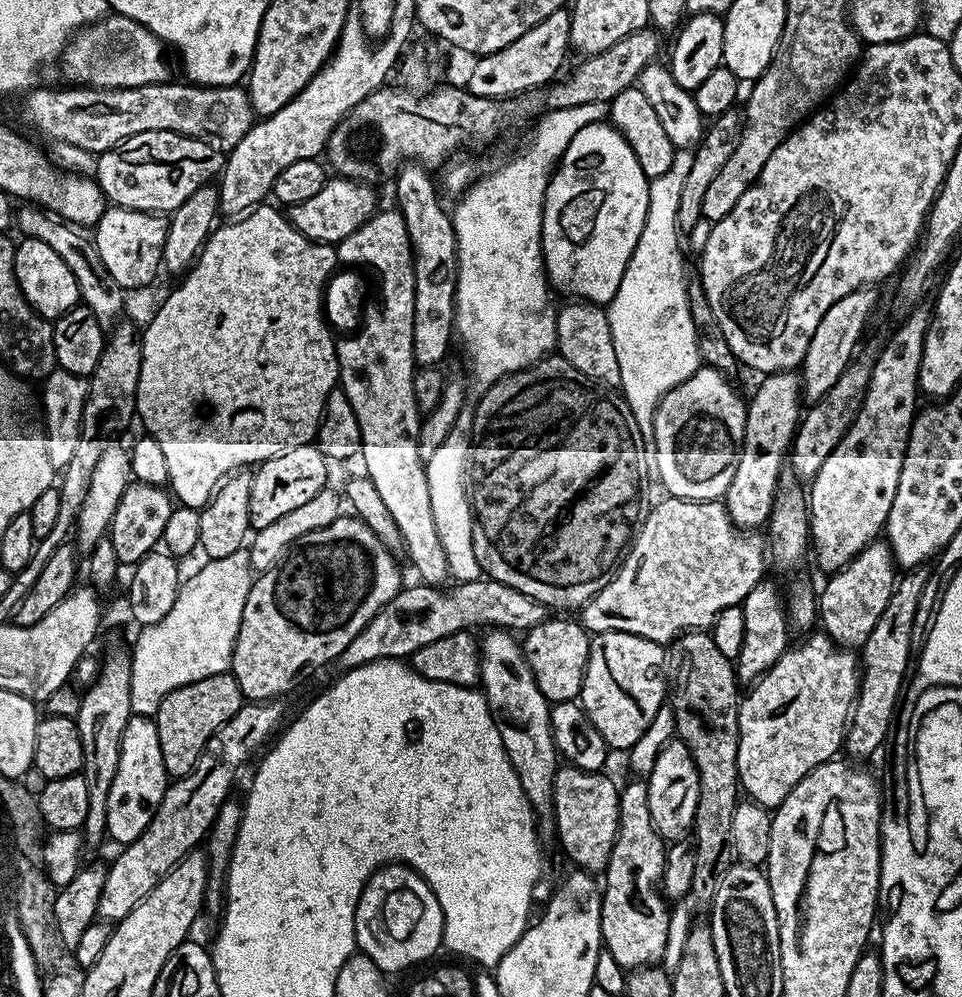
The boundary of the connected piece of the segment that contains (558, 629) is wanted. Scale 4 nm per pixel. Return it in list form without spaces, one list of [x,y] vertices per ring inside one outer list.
[[[545,618],[541,624],[528,629],[522,636],[524,657],[538,682],[538,690],[542,690],[542,694],[552,704],[576,700],[584,681],[590,636],[583,624],[572,620]]]

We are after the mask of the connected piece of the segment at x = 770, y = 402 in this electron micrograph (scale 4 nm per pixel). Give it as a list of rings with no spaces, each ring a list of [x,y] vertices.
[[[795,371],[770,372],[756,388],[752,400],[747,401],[746,430],[742,442],[742,454],[738,458],[738,470],[722,498],[730,518],[741,530],[760,530],[768,523],[774,506],[776,487],[780,473],[785,471],[790,456],[792,438],[800,426],[802,415],[802,389]]]

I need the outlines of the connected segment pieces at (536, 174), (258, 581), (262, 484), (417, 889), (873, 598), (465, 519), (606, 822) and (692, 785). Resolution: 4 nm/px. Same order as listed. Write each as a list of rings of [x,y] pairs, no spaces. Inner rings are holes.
[[[590,102],[586,106],[566,106],[566,110],[548,108],[535,121],[535,124],[537,123],[536,129],[533,130],[532,137],[528,140],[528,145],[513,160],[508,160],[505,164],[498,165],[489,176],[481,175],[473,183],[472,187],[457,199],[460,201],[456,204],[456,212],[454,208],[451,213],[452,225],[456,231],[456,327],[454,332],[458,337],[458,344],[464,347],[464,352],[468,355],[468,368],[472,371],[473,378],[480,383],[480,386],[493,384],[494,381],[502,379],[503,376],[509,376],[512,372],[523,372],[531,364],[536,364],[549,355],[550,312],[548,316],[548,292],[550,293],[550,285],[544,271],[544,247],[540,245],[546,190],[548,189],[548,183],[552,180],[552,173],[555,172],[557,164],[560,163],[561,158],[564,156],[564,151],[570,146],[574,134],[578,134],[578,130],[582,130],[590,122],[603,121],[609,115],[609,112],[609,105],[599,104],[598,102]]]
[[[342,514],[334,522],[330,522],[330,526],[322,526],[322,530],[314,530],[310,534],[306,534],[302,538],[295,540],[288,547],[284,557],[279,560],[273,568],[266,569],[265,572],[259,573],[253,579],[252,589],[246,598],[246,606],[242,610],[242,622],[238,630],[238,638],[234,646],[234,654],[232,655],[232,666],[230,673],[237,680],[238,686],[241,687],[245,701],[253,700],[275,700],[283,697],[283,692],[291,690],[295,684],[300,684],[319,664],[328,664],[335,661],[342,654],[342,650],[346,650],[346,646],[350,646],[350,642],[354,639],[354,634],[358,634],[366,626],[366,622],[370,622],[370,618],[374,618],[374,614],[378,614],[378,610],[382,610],[382,606],[386,606],[386,602],[390,602],[390,598],[394,598],[402,587],[400,581],[400,568],[396,565],[393,549],[384,545],[382,538],[378,538],[378,534],[374,534],[374,530],[370,530],[370,526],[366,526],[366,522],[361,520],[355,514]]]
[[[315,443],[303,444],[264,461],[252,472],[249,529],[270,526],[270,522],[278,522],[278,518],[286,518],[290,510],[298,510],[298,506],[310,502],[314,494],[329,487],[328,468],[329,461],[325,460]]]
[[[385,864],[366,882],[366,886],[362,890],[362,894],[358,898],[358,906],[356,907],[356,942],[359,951],[363,955],[368,956],[379,966],[381,972],[391,974],[391,972],[400,972],[403,968],[408,968],[411,964],[420,964],[423,960],[428,960],[436,951],[441,951],[442,941],[444,938],[444,915],[442,914],[442,906],[438,906],[438,898],[430,890],[430,886],[426,881],[415,872],[414,869],[408,867],[407,864]]]
[[[877,538],[866,545],[846,567],[833,572],[818,592],[818,624],[825,636],[829,636],[841,648],[863,649],[870,630],[878,623],[886,602],[898,579],[892,551],[883,539]]]
[[[468,410],[461,412],[458,422],[450,430],[446,442],[442,442],[442,446],[438,446],[426,462],[430,510],[434,510],[434,526],[438,526],[438,542],[442,542],[442,550],[446,550],[449,577],[456,582],[478,580],[482,576],[478,558],[474,558],[472,506],[470,492],[466,487],[471,426],[472,412]]]
[[[560,766],[554,778],[554,806],[552,815],[556,817],[555,839],[560,839],[560,848],[573,860],[577,869],[593,874],[603,873],[610,862],[610,850],[614,850],[614,842],[618,834],[618,818],[620,817],[620,788],[603,771],[584,772],[581,768]]]
[[[673,738],[664,747],[662,754],[658,754],[658,762],[654,762],[654,770],[646,777],[646,783],[650,798],[650,818],[660,837],[665,842],[685,839],[691,833],[698,810],[700,783],[694,758],[679,738]]]

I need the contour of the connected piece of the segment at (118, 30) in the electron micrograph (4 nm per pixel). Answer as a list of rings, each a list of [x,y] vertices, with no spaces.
[[[109,14],[93,24],[86,24],[72,39],[64,45],[64,51],[58,57],[58,65],[64,71],[65,81],[76,86],[90,88],[141,88],[147,84],[162,84],[169,79],[168,64],[160,60],[162,45],[157,36],[146,26],[134,22],[125,16]]]

